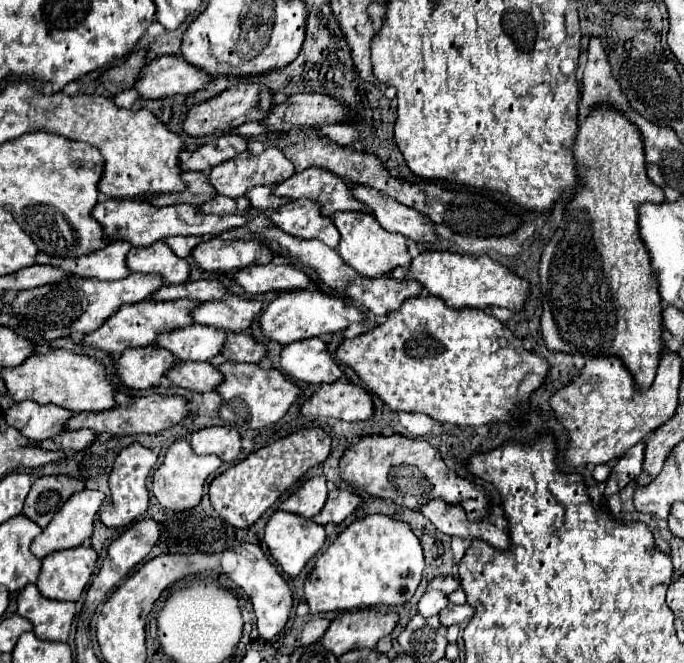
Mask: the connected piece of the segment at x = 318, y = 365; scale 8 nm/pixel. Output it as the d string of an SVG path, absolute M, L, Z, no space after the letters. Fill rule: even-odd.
M322 338L298 340L284 346L280 364L296 382L306 384L332 384L344 374L340 364L330 356Z

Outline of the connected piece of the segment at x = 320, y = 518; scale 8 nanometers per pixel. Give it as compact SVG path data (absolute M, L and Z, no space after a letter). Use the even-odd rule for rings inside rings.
M330 490L328 492L328 500L326 506L322 508L322 512L314 518L318 524L340 524L344 518L348 518L358 506L362 504L362 498L348 492L348 490Z

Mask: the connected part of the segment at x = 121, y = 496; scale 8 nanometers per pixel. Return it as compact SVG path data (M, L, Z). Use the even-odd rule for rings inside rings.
M134 442L128 448L124 448L112 468L112 474L108 478L110 484L110 494L112 494L112 508L104 508L100 514L102 524L110 526L110 528L124 528L130 526L132 522L136 522L138 518L142 518L148 510L148 490L146 490L146 478L150 474L150 470L156 464L156 454L150 448L144 448L142 444Z

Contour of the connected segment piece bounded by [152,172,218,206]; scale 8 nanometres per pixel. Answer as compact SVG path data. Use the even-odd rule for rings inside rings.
M184 172L182 180L186 182L184 192L152 196L152 204L162 206L162 202L176 202L176 204L202 206L218 196L218 192L214 192L214 186L208 182L208 176L204 172Z

